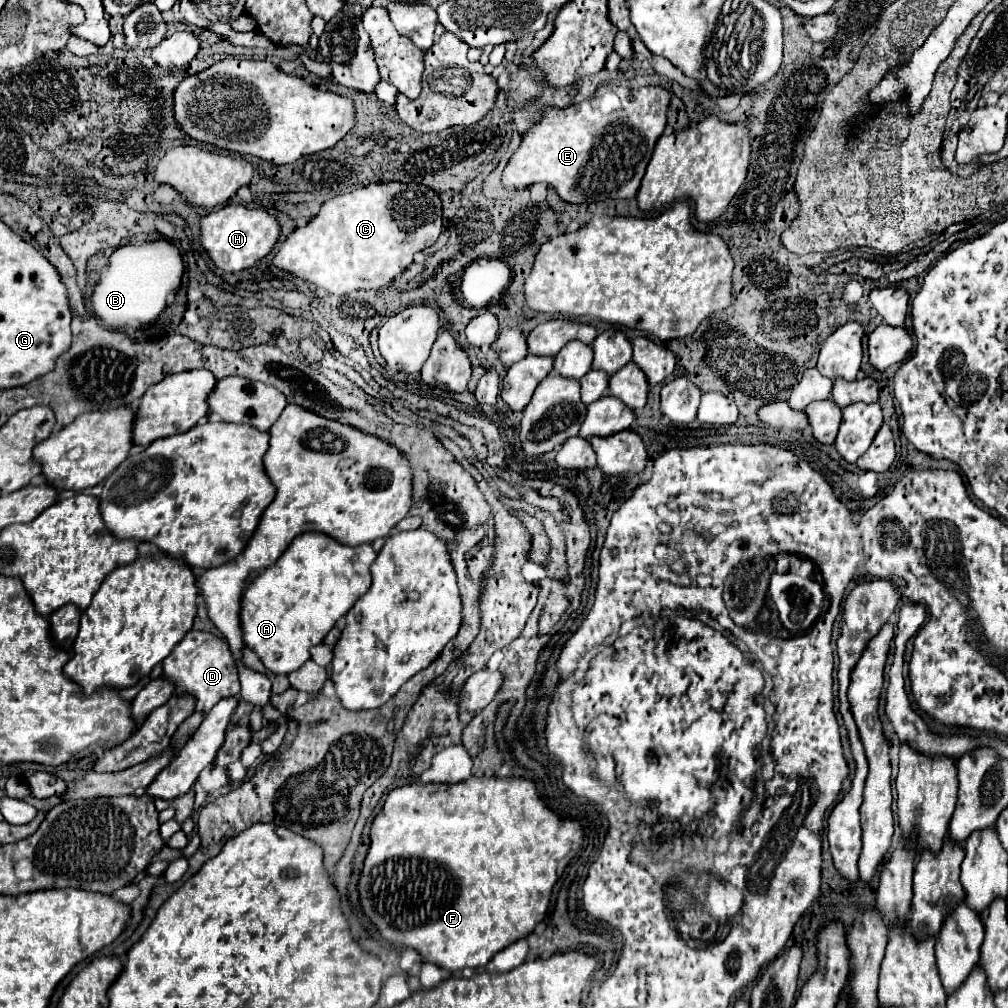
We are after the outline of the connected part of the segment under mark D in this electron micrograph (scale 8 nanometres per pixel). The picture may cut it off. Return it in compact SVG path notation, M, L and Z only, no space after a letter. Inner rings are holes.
M190 630L180 640L178 648L174 648L162 664L164 664L164 676L168 680L174 680L174 684L178 684L176 692L190 692L198 700L196 710L208 712L222 698L240 694L238 668L236 668L236 662L228 650L228 644L210 632Z

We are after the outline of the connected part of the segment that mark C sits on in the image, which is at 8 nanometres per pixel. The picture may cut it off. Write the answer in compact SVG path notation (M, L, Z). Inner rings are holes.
M380 182L368 184L348 194L340 194L322 204L318 216L314 216L304 228L296 228L280 252L274 258L274 266L290 272L296 278L312 282L332 294L346 294L362 288L384 288L402 270L406 270L416 252L432 246L442 232L442 202L440 196L422 184L404 182Z

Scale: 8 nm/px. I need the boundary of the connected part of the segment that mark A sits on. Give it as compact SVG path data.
M306 532L302 536L296 536L290 548L286 548L286 552L278 558L278 562L266 568L254 582L250 582L242 596L240 618L246 646L252 648L264 662L264 666L274 674L290 674L298 670L306 660L310 660L310 648L320 644L336 626L336 622L346 616L354 602L368 592L372 584L370 566L374 564L374 560L376 552L370 544L350 548L322 532Z

